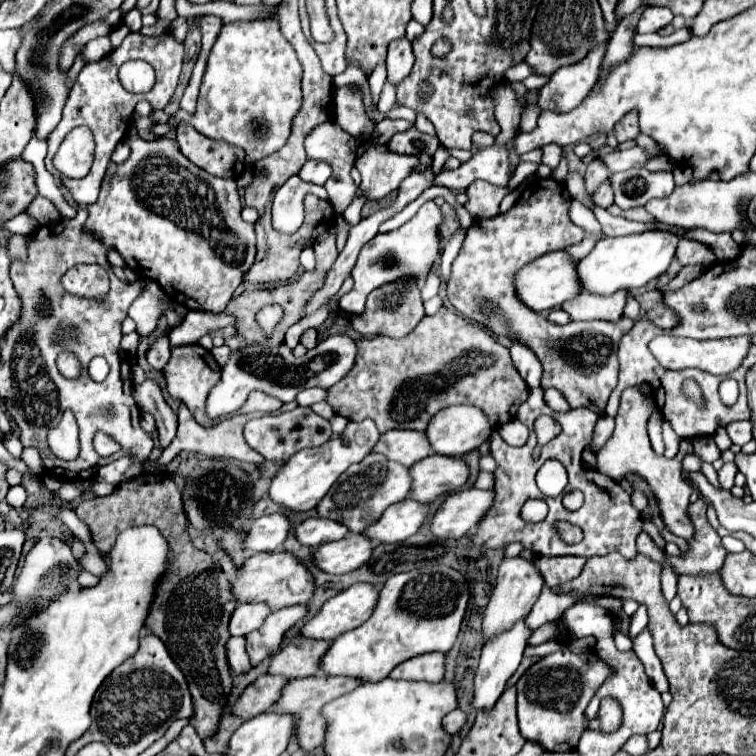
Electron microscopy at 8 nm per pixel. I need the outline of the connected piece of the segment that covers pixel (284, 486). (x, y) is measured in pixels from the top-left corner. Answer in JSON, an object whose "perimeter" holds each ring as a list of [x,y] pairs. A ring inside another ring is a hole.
{"perimeter":[[[372,420],[348,422],[346,430],[338,438],[332,438],[316,448],[304,448],[302,452],[296,452],[290,460],[286,460],[272,478],[268,492],[270,500],[292,512],[308,512],[316,508],[316,504],[326,496],[340,474],[344,474],[348,466],[358,464],[362,458],[366,458],[378,440],[380,432]]]}

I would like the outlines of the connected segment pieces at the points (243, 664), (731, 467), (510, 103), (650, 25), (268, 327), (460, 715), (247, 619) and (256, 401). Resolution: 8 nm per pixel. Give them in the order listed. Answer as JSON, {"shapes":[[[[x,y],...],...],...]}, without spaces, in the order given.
{"shapes":[[[[230,638],[226,644],[226,658],[228,658],[230,670],[236,674],[250,670],[250,660],[248,660],[244,644],[246,644],[244,638]]],[[[724,463],[718,471],[719,482],[723,489],[730,490],[734,486],[735,476],[738,468],[735,463]]],[[[510,82],[500,84],[500,86],[502,88],[494,94],[494,98],[496,98],[496,120],[502,128],[500,136],[496,138],[496,144],[506,144],[516,134],[516,128],[520,124],[522,108],[516,102],[516,96],[514,96],[514,90],[512,90]]],[[[644,8],[638,24],[636,24],[636,32],[638,34],[648,34],[648,32],[658,32],[660,28],[664,28],[666,24],[670,24],[674,18],[674,14],[668,8]]],[[[270,304],[270,306],[262,308],[262,310],[258,312],[258,316],[256,316],[258,326],[262,328],[262,332],[264,332],[266,338],[272,336],[274,328],[280,324],[282,318],[284,318],[284,310],[282,310],[282,306],[278,306],[278,304]]],[[[452,710],[446,718],[442,718],[442,728],[448,732],[448,734],[458,734],[460,728],[466,724],[466,714],[462,710]]],[[[240,604],[230,618],[230,634],[246,636],[248,632],[260,628],[270,612],[272,610],[266,604]]],[[[252,392],[242,408],[242,414],[250,414],[250,412],[268,412],[270,414],[270,412],[280,410],[280,406],[282,406],[282,402],[274,400],[274,396],[266,396],[264,392]]]]}

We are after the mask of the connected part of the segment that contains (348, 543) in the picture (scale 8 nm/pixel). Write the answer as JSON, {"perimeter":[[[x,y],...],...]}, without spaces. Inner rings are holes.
{"perimeter":[[[348,534],[340,540],[326,542],[312,552],[312,562],[328,574],[348,574],[370,560],[372,542],[362,534]]]}

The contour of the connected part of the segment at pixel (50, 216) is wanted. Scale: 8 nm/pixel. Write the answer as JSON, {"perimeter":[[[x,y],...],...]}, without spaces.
{"perimeter":[[[36,196],[26,212],[32,214],[40,224],[52,224],[52,222],[60,220],[60,214],[58,214],[56,206],[50,200],[42,198],[42,196]]]}

